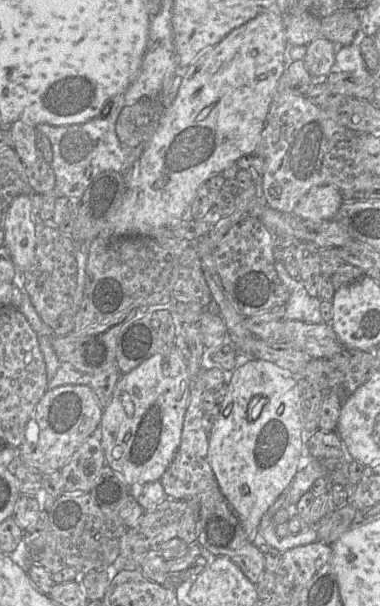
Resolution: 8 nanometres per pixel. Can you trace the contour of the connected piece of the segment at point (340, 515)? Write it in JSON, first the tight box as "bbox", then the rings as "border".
{"bbox":[314,503,357,545],"border":[[[351,503],[336,509],[333,513],[327,513],[314,526],[318,533],[318,541],[331,545],[345,531],[347,531],[355,518],[357,510]]]}

